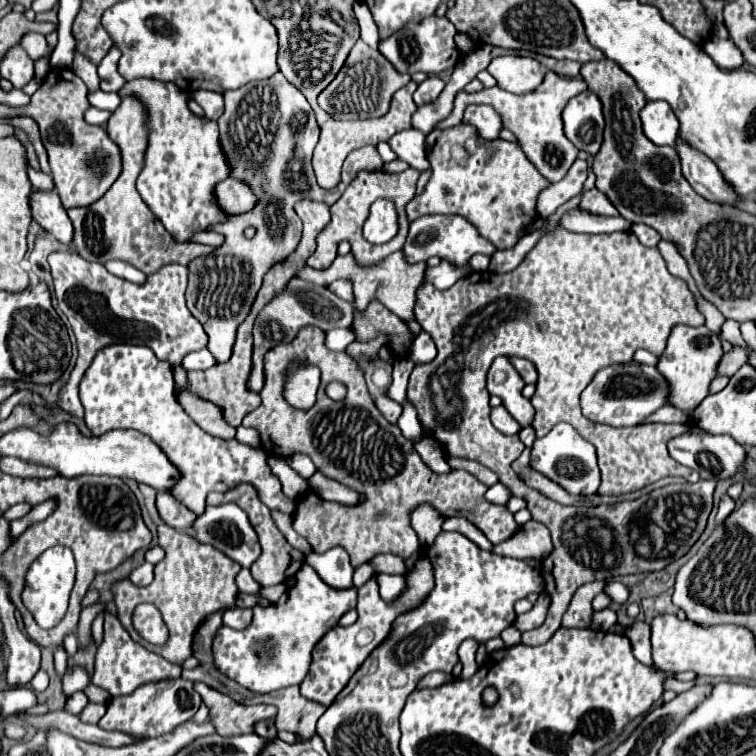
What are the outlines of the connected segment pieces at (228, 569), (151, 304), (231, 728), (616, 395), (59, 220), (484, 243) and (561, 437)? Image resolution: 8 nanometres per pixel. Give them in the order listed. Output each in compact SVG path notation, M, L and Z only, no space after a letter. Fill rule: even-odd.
M159 525L159 545L165 549L165 559L155 565L155 579L147 587L135 587L127 579L113 585L113 601L117 605L117 617L133 641L143 643L144 647L181 665L187 657L191 657L191 645L193 645L193 633L199 621L199 617L205 615L205 619L215 613L217 609L231 609L237 599L237 585L235 575L239 573L241 565L237 561L231 561L227 555L211 549L211 545L203 545L199 541L193 541L191 535L179 533L171 529L169 525ZM139 603L151 603L159 609L163 621L169 629L169 639L161 646L152 645L143 641L132 624L133 609Z
M75 251L51 253L49 265L53 273L59 309L67 315L71 323L79 351L69 381L61 387L57 397L57 407L61 411L83 419L83 405L77 397L77 387L83 373L91 365L95 353L105 345L111 343L149 345L157 355L157 359L169 361L173 367L181 365L187 353L203 349L207 345L207 333L185 305L187 267L167 265L159 269L159 273L149 275L143 285L135 285L109 273L103 263L85 261Z
M195 683L195 691L199 691L199 695L203 699L209 699L209 701L205 701L205 705L209 707L209 717L215 723L217 733L223 737L251 733L253 725L257 721L273 717L277 713L277 709L271 705L235 703L231 697L227 697L227 695L223 695L214 689L209 689L203 683Z
M631 361L625 365L603 367L581 393L581 407L583 415L593 423L605 423L611 427L633 427L659 407L667 405L667 395L667 381L655 367Z
M31 191L29 195L29 207L33 221L41 225L45 231L49 231L55 239L61 243L71 243L73 239L73 225L67 217L67 211L63 209L57 191Z
M425 215L425 217L417 217L411 227L409 227L409 235L407 235L407 243L403 247L403 257L409 265L427 261L429 257L447 257L449 261L457 263L457 265L465 265L469 263L469 259L475 253L483 253L483 255L493 255L497 249L495 245L491 245L487 239L483 239L479 235L479 231L475 227L471 227L469 221L465 221L459 215Z
M567 423L555 425L547 437L541 437L535 441L535 445L531 449L531 463L529 465L535 471L539 471L541 475L545 475L547 479L561 485L571 495L593 495L593 493L597 493L597 487L601 483L595 447L589 441L585 441Z

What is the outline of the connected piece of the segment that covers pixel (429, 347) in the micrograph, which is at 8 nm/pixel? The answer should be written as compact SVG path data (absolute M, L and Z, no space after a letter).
M421 331L419 337L417 337L417 339L413 341L413 345L411 345L411 361L413 361L415 365L427 363L427 361L431 361L435 355L437 355L437 349L435 349L433 339L431 339L425 331Z

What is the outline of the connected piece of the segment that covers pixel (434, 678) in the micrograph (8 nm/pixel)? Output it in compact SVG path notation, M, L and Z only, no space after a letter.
M431 673L427 675L417 687L423 689L423 687L439 687L439 685L445 685L451 681L451 675L449 673Z

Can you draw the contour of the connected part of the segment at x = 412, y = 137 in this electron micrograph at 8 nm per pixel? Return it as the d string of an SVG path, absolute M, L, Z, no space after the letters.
M417 129L397 133L395 137L389 139L389 145L399 155L399 159L409 163L419 173L425 173L429 169L429 161L425 155L425 135L419 133Z

